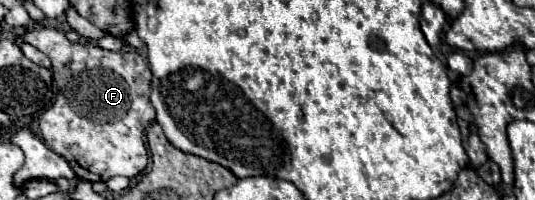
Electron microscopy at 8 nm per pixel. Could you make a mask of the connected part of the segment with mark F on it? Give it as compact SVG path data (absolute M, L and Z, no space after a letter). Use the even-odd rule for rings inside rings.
M35 29L23 33L23 41L51 59L59 99L39 117L45 143L69 161L77 177L85 181L107 181L115 175L137 177L147 165L143 131L155 121L149 103L151 69L135 51L113 53L93 43L71 43L57 29Z

